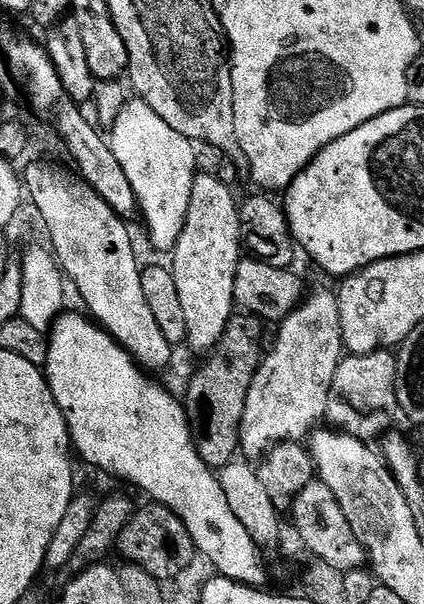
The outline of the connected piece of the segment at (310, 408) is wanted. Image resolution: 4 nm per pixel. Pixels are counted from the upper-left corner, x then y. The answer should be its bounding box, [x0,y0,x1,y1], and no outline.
[239,292,346,458]

